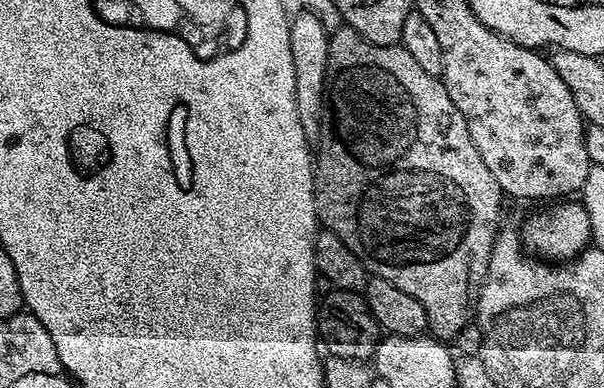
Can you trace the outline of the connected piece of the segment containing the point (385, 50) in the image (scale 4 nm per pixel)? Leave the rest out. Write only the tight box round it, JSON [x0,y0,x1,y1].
[313,24,503,339]

